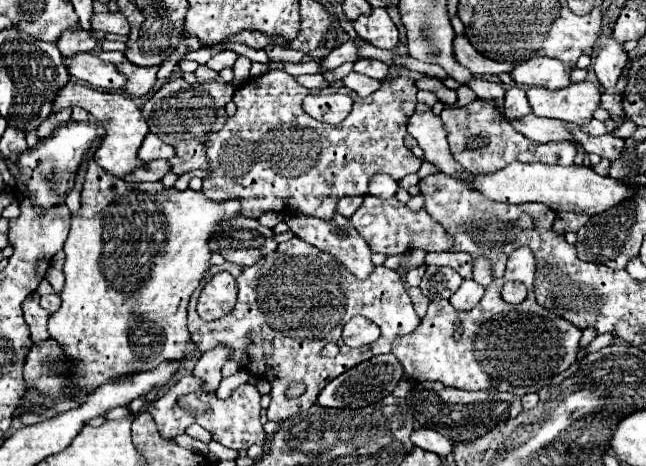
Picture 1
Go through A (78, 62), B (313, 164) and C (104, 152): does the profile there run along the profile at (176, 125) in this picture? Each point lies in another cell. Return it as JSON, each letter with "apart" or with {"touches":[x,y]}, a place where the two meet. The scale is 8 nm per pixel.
{"A":"apart","B":{"touches":[207,140]},"C":{"touches":[144,118]}}

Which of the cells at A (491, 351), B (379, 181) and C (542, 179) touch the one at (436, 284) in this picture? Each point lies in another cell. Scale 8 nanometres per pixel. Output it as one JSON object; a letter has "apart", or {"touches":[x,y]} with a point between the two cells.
{"A":{"touches":[439,298]},"B":"apart","C":"apart"}

